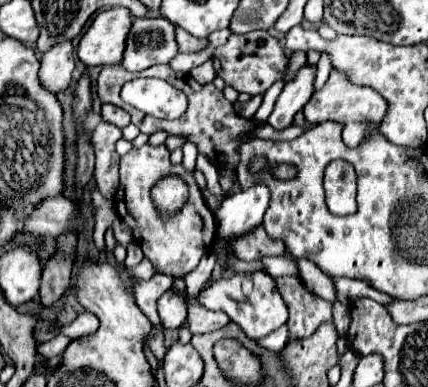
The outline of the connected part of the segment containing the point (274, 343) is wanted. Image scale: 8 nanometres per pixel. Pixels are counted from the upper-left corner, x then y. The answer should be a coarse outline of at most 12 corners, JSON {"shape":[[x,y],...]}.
{"shape":[[286,326],[264,336],[258,346],[280,356],[286,346]]}

